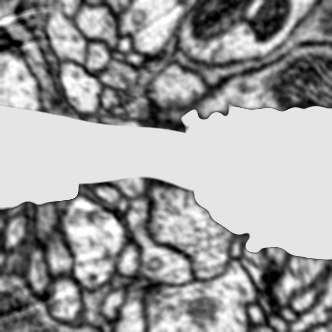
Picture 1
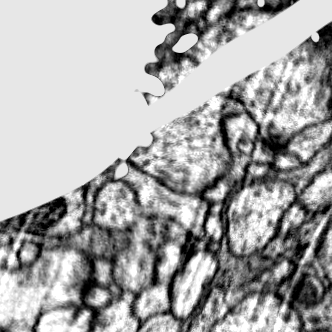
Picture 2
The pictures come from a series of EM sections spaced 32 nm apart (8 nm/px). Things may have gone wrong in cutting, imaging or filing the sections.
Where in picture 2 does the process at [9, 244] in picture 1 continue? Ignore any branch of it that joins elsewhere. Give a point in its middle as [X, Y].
[283, 270]

